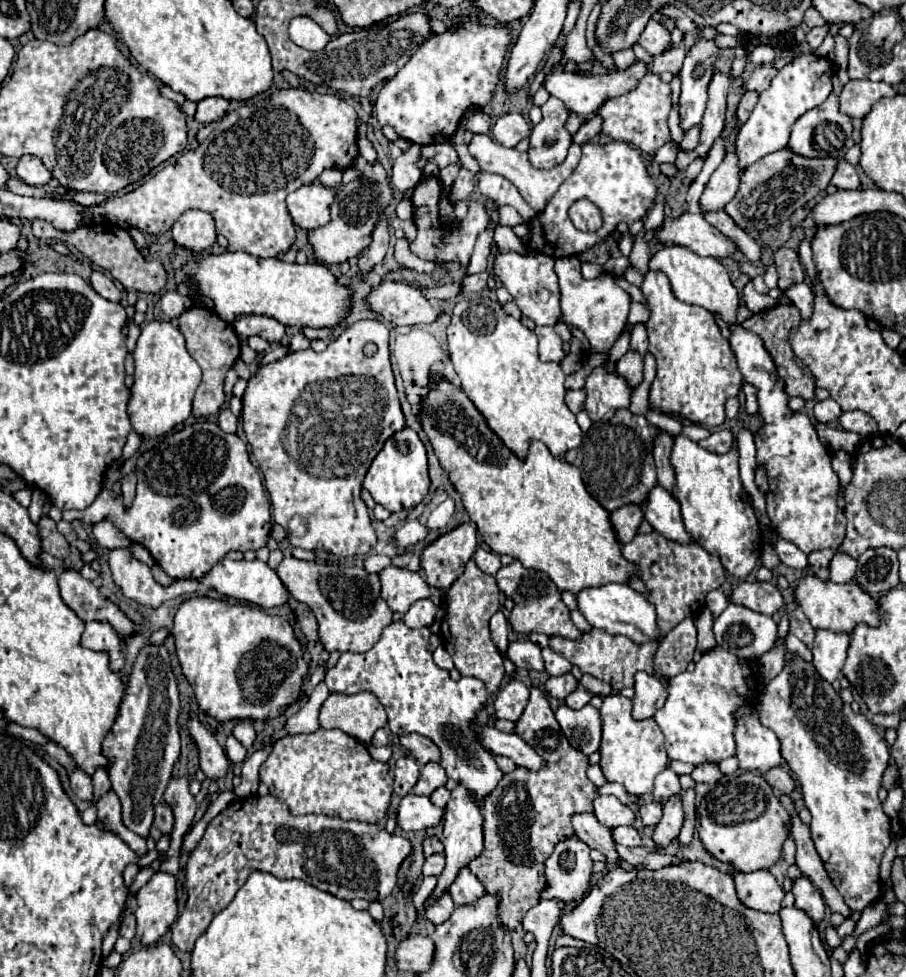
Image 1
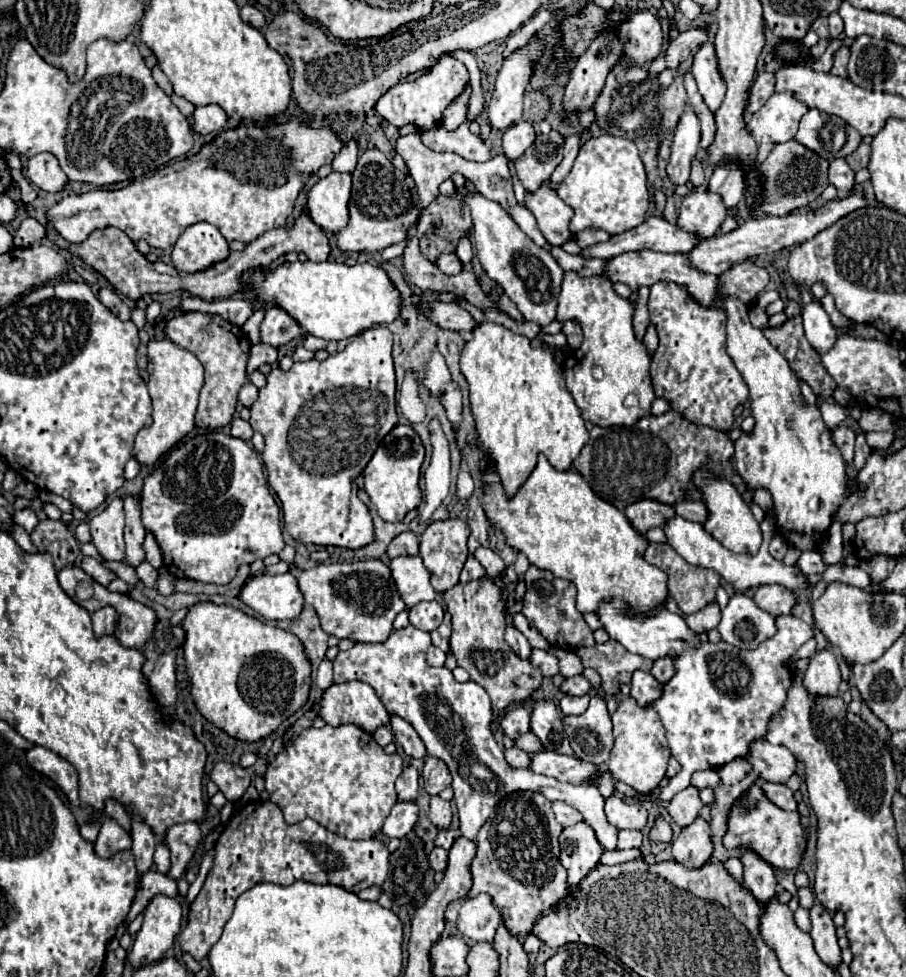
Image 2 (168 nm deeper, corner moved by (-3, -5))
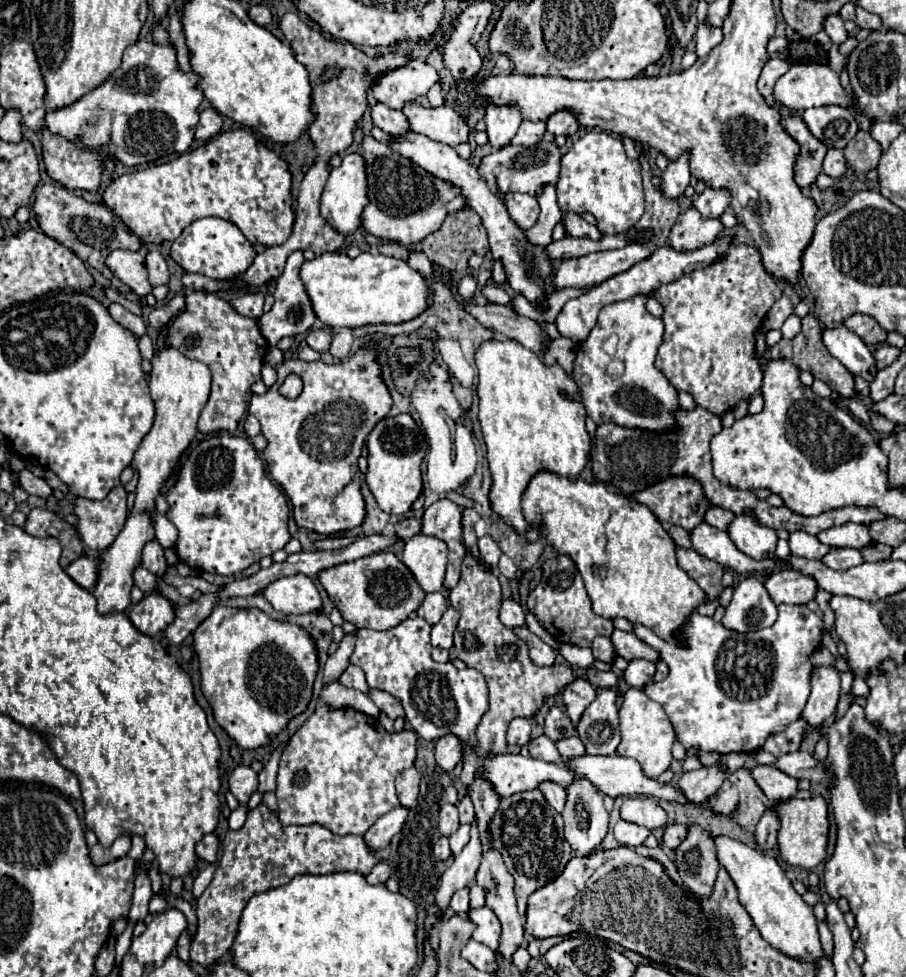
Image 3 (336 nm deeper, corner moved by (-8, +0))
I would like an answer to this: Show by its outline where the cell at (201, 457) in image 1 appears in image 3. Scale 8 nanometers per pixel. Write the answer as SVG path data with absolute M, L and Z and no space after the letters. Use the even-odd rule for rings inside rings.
M226 431L214 433L200 441L182 463L176 483L166 493L168 521L178 529L174 551L178 559L194 571L208 571L216 575L238 575L264 555L272 555L290 541L288 533L288 503L280 487L266 477L264 463L258 451L246 437L236 437Z

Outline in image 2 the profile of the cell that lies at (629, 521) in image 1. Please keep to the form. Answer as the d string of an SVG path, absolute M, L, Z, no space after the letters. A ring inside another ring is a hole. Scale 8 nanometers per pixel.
M639 500L631 506L627 506L625 514L631 520L631 524L641 534L645 534L647 530L651 530L655 526L665 526L667 520L671 520L675 516L675 508L669 504L655 502L655 500Z

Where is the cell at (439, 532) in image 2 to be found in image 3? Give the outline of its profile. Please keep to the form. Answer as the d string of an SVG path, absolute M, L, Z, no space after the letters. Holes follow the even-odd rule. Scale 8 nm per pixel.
M448 499L432 503L422 517L422 533L428 537L442 539L448 545L444 587L452 589L460 579L460 565L466 557L466 547L462 539L462 509Z

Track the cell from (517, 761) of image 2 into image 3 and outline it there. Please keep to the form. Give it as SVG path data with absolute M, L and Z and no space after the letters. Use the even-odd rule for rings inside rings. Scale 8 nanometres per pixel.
M546 735L532 739L528 743L528 751L534 759L540 759L540 761L548 761L548 763L560 763L562 761L560 753L556 751L554 741L550 741Z

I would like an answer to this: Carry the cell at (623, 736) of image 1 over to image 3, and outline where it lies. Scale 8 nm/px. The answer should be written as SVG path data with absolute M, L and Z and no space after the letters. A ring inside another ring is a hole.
M628 689L624 693L624 703L620 707L620 731L622 741L616 749L622 757L632 757L642 765L642 771L646 777L656 779L660 773L664 773L672 763L672 745L676 741L672 723L668 721L662 705L652 701L642 689Z

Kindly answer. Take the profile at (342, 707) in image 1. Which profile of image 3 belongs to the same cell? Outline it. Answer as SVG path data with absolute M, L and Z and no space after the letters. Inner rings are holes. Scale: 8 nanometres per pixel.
M348 665L348 669L342 673L340 677L340 683L344 687L350 687L350 689L356 689L356 691L362 691L364 695L370 693L370 687L366 683L366 677L364 677L364 671L356 665Z

